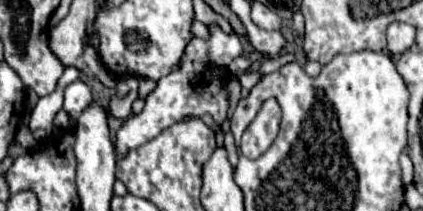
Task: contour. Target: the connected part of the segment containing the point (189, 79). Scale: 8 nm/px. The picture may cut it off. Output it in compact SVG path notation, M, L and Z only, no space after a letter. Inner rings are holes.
M210 26L210 40L200 40L194 38L188 48L186 54L180 62L180 68L170 72L166 78L158 80L158 88L146 98L146 106L140 114L132 114L128 116L120 130L116 132L116 156L118 158L126 158L130 150L142 146L144 142L150 142L152 138L156 138L164 128L184 120L186 116L204 116L210 114L214 118L214 122L222 124L226 120L226 110L228 110L228 96L226 90L222 88L222 80L214 78L208 64L216 64L226 68L236 56L240 56L242 44L238 40L236 34L224 34L220 28Z

